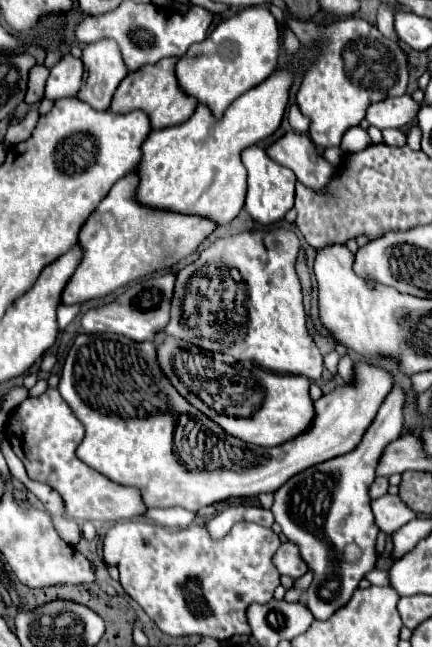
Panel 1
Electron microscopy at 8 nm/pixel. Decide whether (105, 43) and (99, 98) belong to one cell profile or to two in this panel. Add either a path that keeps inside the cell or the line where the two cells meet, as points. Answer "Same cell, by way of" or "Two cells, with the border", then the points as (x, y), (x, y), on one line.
Same cell, by way of (101, 71)

